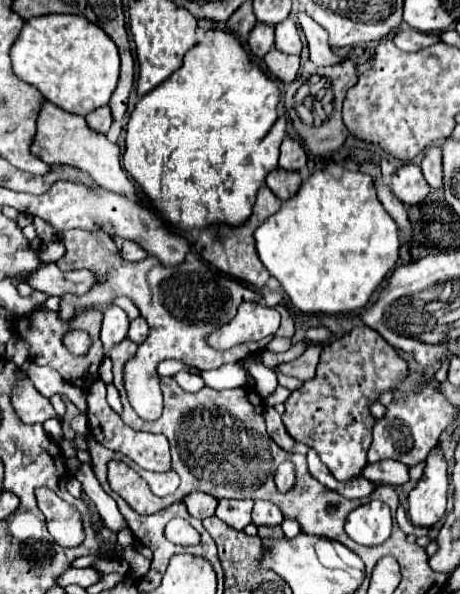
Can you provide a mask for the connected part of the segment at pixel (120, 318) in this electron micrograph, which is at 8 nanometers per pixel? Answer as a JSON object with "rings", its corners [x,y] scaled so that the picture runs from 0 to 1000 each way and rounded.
{"rings":[[[235,513],[235,520],[226,524],[226,544],[222,544],[222,557],[217,557],[226,588],[230,588],[230,601],[235,601],[239,584],[248,577],[261,577],[261,571],[270,571],[278,564],[278,544],[283,540],[274,534],[274,524],[265,524],[252,513]]]}

